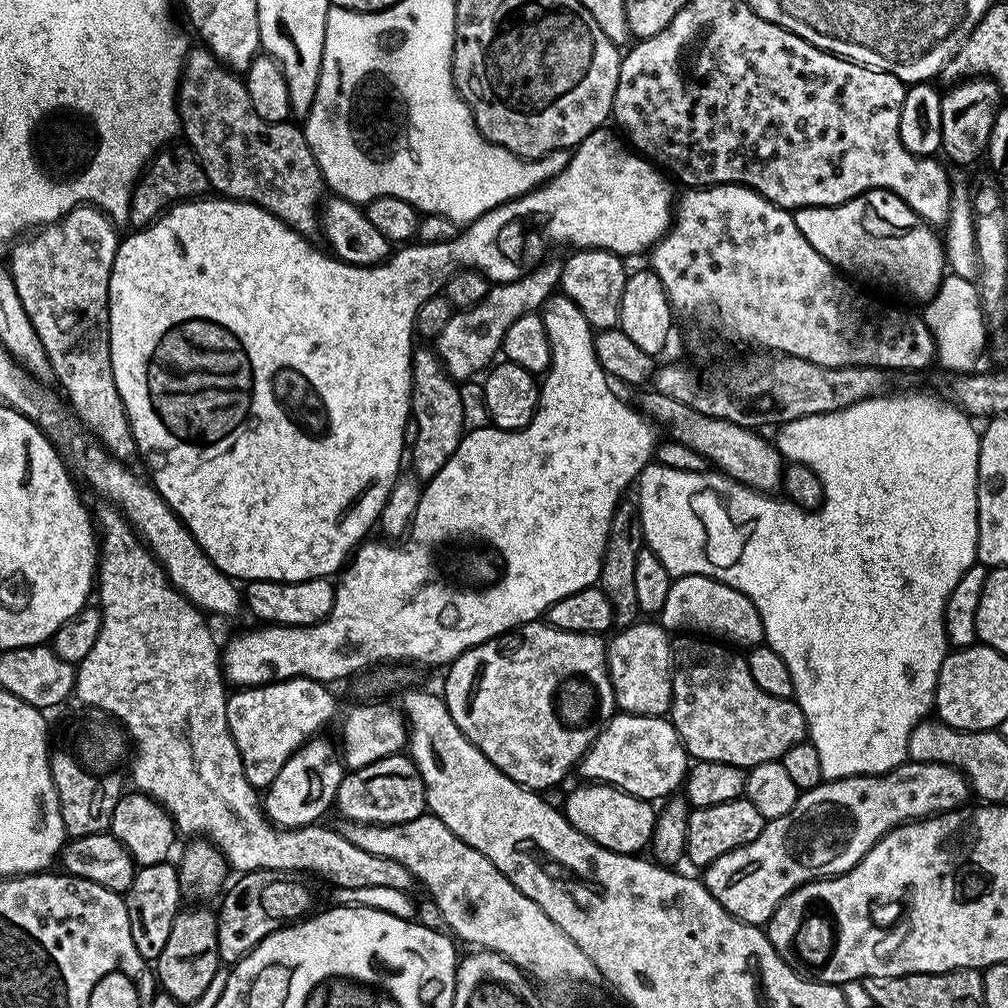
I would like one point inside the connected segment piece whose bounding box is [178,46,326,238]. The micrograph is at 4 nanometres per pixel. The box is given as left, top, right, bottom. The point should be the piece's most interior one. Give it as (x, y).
(246, 158)

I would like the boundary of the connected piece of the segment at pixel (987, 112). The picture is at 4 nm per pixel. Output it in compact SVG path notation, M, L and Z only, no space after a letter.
M968 78L956 82L947 93L941 95L942 106L942 152L956 164L972 164L988 151L990 130L994 126L996 109L1002 103L1000 89L987 78Z

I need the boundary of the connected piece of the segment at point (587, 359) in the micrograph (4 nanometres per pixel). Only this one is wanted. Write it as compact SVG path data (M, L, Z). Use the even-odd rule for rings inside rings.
M553 294L548 297L545 302L542 315L544 317L544 325L546 326L546 338L550 338L550 354L552 355L552 365L549 366L546 375L543 377L542 383L539 385L540 389L540 403L536 406L536 413L534 418L526 425L525 428L520 428L517 432L507 432L504 428L498 428L495 426L487 426L488 428L476 428L473 430L465 431L464 435L460 438L460 445L458 450L454 450L454 454L444 466L442 470L438 470L438 474L434 474L432 479L427 481L423 485L420 493L420 501L418 502L418 508L412 519L412 527L408 529L406 535L399 541L400 544L395 548L395 543L384 542L388 544L368 544L364 542L355 549L354 555L347 561L346 567L343 569L342 577L344 580L336 580L334 587L336 589L336 597L332 603L332 608L328 611L328 617L325 620L319 620L317 624L307 624L301 628L290 628L287 626L256 626L253 632L240 632L228 645L223 645L222 648L222 671L224 673L224 679L229 685L239 686L240 688L252 688L259 684L274 684L277 680L293 680L296 676L307 676L310 680L319 680L321 682L333 682L332 680L344 680L347 676L352 676L355 672L360 672L363 668L371 669L373 666L379 665L381 662L411 662L416 664L441 664L441 666L447 666L452 663L453 660L459 658L467 648L473 648L479 644L485 644L488 640L494 640L497 636L502 635L503 632L511 632L513 628L520 627L521 624L530 624L539 621L541 617L547 613L548 608L554 602L558 602L558 598L566 598L570 594L574 594L578 590L583 588L593 587L600 579L600 563L602 562L602 554L604 553L604 547L606 546L606 534L608 533L608 527L610 526L610 518L614 514L616 505L620 503L624 492L628 487L637 483L638 477L649 464L653 463L654 453L658 443L658 435L656 436L657 429L654 427L653 421L649 420L643 412L632 408L624 400L619 400L618 397L612 393L613 385L610 383L610 377L605 372L604 367L600 364L599 358L596 356L596 338L594 335L594 329L589 324L586 314L582 314L582 310L578 310L578 306L574 306L574 302L570 302L570 298L563 294Z

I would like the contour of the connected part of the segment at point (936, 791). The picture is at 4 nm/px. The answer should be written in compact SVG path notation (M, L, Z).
M908 760L905 763L899 764L897 768L892 768L879 776L847 776L841 780L824 780L818 786L801 791L799 795L797 795L794 806L789 812L782 814L778 818L767 821L762 830L762 834L758 834L758 838L754 838L754 842L746 842L742 846L738 846L726 854L722 854L722 858L714 858L714 862L710 862L703 869L704 873L702 873L702 879L706 886L706 890L710 890L710 894L714 894L716 901L720 903L731 916L747 924L764 926L767 925L768 920L774 914L774 910L776 910L780 903L798 886L808 884L812 880L823 880L829 876L841 876L843 872L849 872L854 865L858 862L862 862L864 855L866 855L890 829L897 828L899 824L907 824L910 820L922 820L926 816L937 816L940 812L952 812L955 808L965 807L965 805L969 803L968 796L970 797L968 779L965 778L957 768L952 768L948 764L939 764L938 762Z

